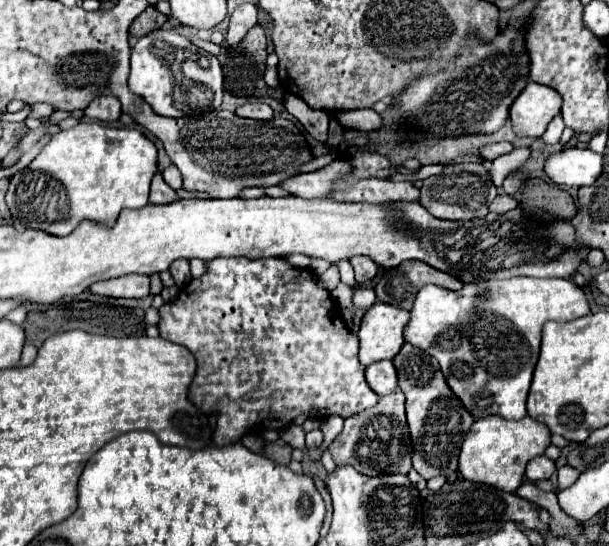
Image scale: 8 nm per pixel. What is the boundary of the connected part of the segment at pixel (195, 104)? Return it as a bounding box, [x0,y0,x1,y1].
[129,29,223,117]

